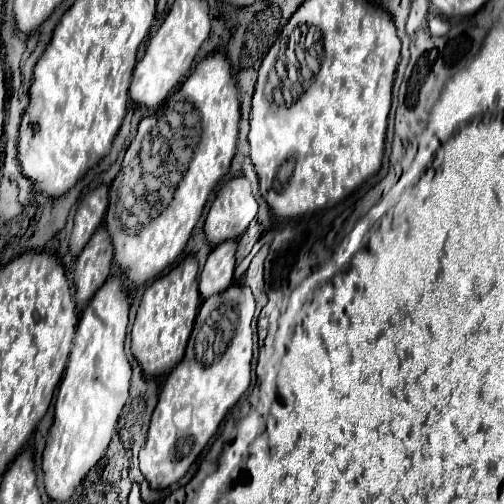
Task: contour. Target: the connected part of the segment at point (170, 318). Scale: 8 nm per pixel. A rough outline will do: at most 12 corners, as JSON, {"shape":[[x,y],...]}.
{"shape":[[187,255],[141,297],[131,329],[149,377],[183,359],[201,301]]}

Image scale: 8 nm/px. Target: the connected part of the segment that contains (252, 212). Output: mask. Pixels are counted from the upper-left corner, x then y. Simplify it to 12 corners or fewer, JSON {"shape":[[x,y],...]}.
{"shape":[[245,175],[219,191],[205,219],[215,247],[257,215]]}

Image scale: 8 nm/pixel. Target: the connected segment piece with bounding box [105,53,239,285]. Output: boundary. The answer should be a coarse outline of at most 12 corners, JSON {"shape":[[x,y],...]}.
{"shape":[[221,53],[139,123],[105,227],[133,285],[187,245],[229,171]]}

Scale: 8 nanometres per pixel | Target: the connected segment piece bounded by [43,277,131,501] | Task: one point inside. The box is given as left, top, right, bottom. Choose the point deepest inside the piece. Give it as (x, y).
(95, 386)

